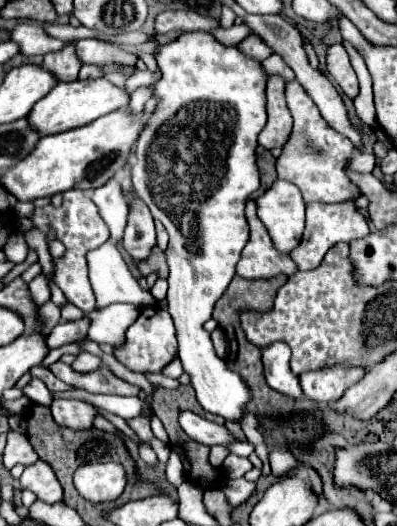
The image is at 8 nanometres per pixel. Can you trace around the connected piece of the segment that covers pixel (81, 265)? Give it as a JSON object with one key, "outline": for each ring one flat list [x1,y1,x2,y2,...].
{"outline":[[71,189,71,191,63,193,61,207,47,205,47,207,35,209,29,219,31,219,31,223,37,229,41,229,41,227,53,229,55,231,55,237,65,245,65,255,59,257,59,259,53,259,53,275,47,277,47,275,39,273,29,283,29,289,33,293,33,301,37,305,47,303,51,299,51,287,49,287,49,283,55,283,75,307,83,309,85,313,91,313,95,309,95,295,93,295,93,289,91,289,89,277,87,277,87,259,85,259,85,255,89,251,97,249,99,245,103,245,107,241,107,237,109,237,109,227,101,219,97,205,83,191]]}

